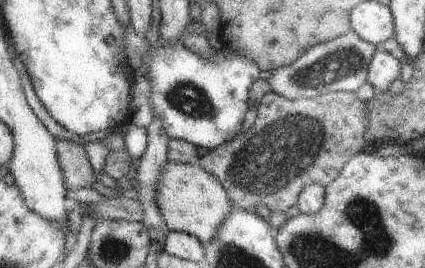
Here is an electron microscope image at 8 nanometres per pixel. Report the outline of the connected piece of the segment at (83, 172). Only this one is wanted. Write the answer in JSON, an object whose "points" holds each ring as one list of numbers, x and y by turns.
{"points":[[59,139,58,150,70,189,90,187,92,183,98,181,90,161,91,156,84,145,69,139]]}

